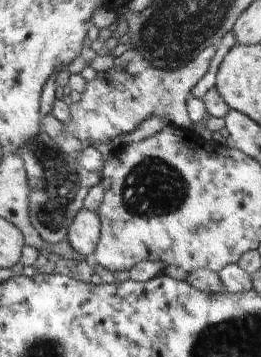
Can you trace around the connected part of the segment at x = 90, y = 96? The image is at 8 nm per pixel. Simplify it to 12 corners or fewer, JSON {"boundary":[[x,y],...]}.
{"boundary":[[217,42],[158,69],[126,48],[64,124],[110,143],[151,116],[188,129],[187,99]]}

